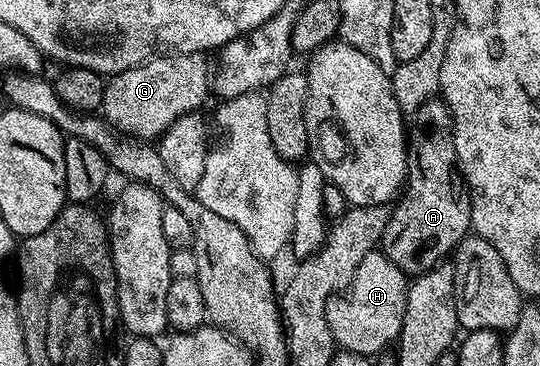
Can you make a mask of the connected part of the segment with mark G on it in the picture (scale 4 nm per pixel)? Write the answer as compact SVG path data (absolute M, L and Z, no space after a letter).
M162 54L148 63L112 76L105 84L103 118L110 127L126 137L156 141L184 115L202 110L205 98L211 95L211 67L204 54Z

